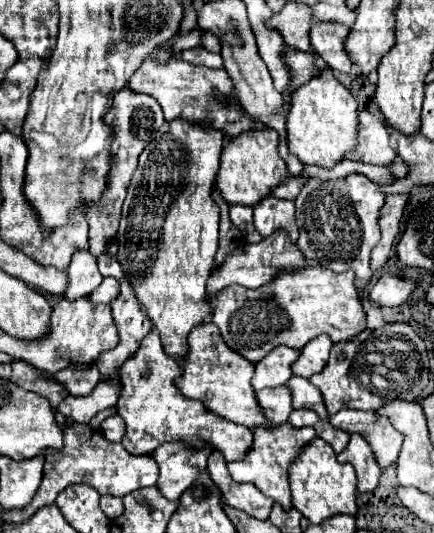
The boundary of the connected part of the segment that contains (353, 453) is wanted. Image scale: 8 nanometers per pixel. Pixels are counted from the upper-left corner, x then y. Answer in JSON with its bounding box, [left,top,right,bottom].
[337,434,381,492]

